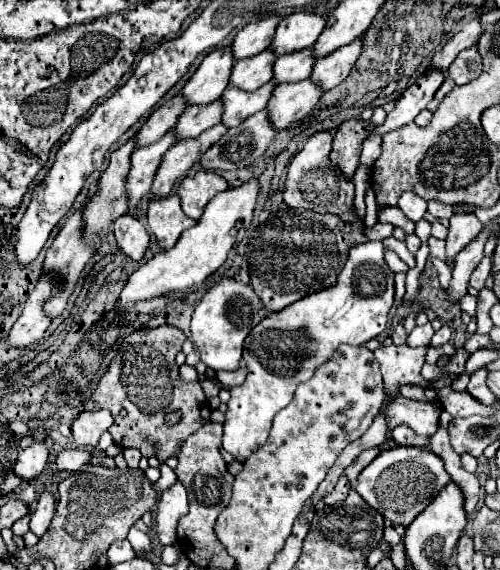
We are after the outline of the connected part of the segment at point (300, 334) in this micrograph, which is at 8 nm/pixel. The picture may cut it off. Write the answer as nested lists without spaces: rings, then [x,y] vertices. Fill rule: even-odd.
[[[369,241],[363,245],[357,245],[351,249],[349,259],[337,279],[335,287],[323,289],[315,295],[307,295],[299,299],[299,303],[293,303],[291,307],[285,307],[279,313],[273,313],[265,317],[245,339],[245,349],[243,349],[243,359],[247,363],[247,379],[245,383],[231,387],[231,399],[227,403],[227,413],[225,413],[225,433],[223,433],[223,449],[235,455],[239,461],[245,461],[253,451],[257,451],[269,437],[271,431],[271,421],[279,409],[283,409],[299,383],[309,381],[317,367],[327,363],[333,355],[333,351],[341,345],[363,345],[369,339],[377,337],[379,333],[385,331],[387,327],[387,315],[393,305],[393,275],[389,267],[383,261],[383,241]]]

